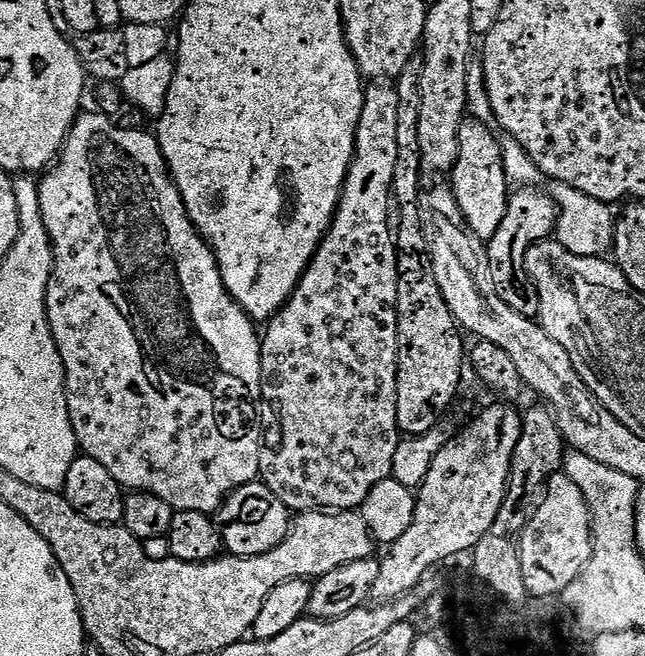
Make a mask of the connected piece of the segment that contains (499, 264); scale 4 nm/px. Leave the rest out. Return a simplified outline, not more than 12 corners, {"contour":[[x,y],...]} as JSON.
{"contour":[[520,186],[490,242],[494,286],[518,314],[540,315],[524,259],[555,233],[547,191]]}

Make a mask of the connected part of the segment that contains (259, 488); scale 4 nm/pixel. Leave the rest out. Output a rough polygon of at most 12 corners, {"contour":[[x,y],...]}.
{"contour":[[262,482],[235,488],[214,516],[234,556],[274,550],[292,529]]}

